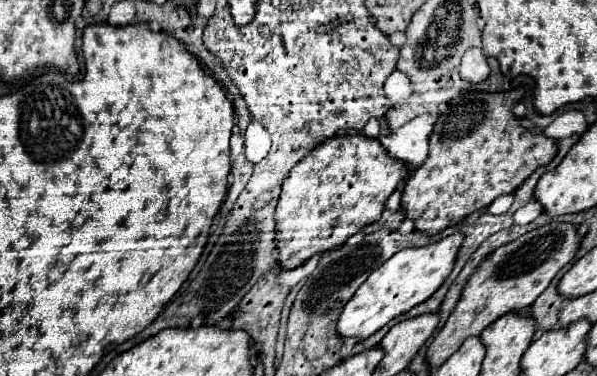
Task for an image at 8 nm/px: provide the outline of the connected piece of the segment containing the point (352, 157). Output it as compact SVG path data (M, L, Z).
M364 134L332 136L302 158L282 184L276 208L278 260L286 268L304 264L310 256L342 246L352 234L376 222L386 200L408 176L406 164L388 156L378 138Z

